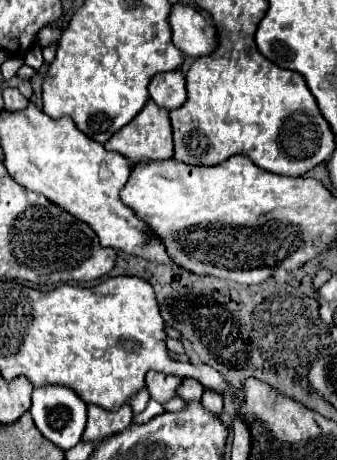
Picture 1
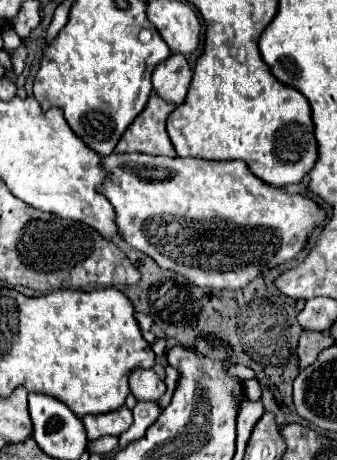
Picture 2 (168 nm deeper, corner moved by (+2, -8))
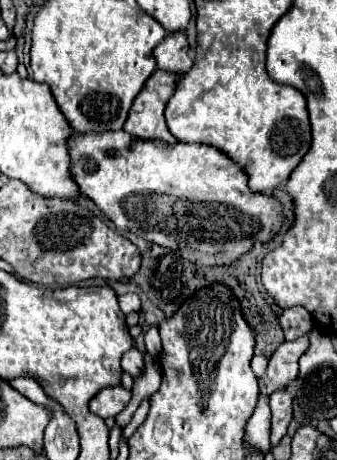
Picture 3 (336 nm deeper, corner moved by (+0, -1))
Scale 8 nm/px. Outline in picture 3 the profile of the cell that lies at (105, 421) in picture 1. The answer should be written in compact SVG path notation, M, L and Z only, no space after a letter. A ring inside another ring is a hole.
M122 385L102 389L92 401L90 401L90 411L96 413L102 419L114 419L128 403L130 403L132 393L126 391Z

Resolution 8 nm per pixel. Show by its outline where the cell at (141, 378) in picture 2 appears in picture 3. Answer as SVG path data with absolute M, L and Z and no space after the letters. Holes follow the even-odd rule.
M132 349L132 351L124 353L124 357L122 357L122 369L126 373L130 373L134 379L140 377L142 371L144 371L144 357L142 357L142 353L138 349Z

